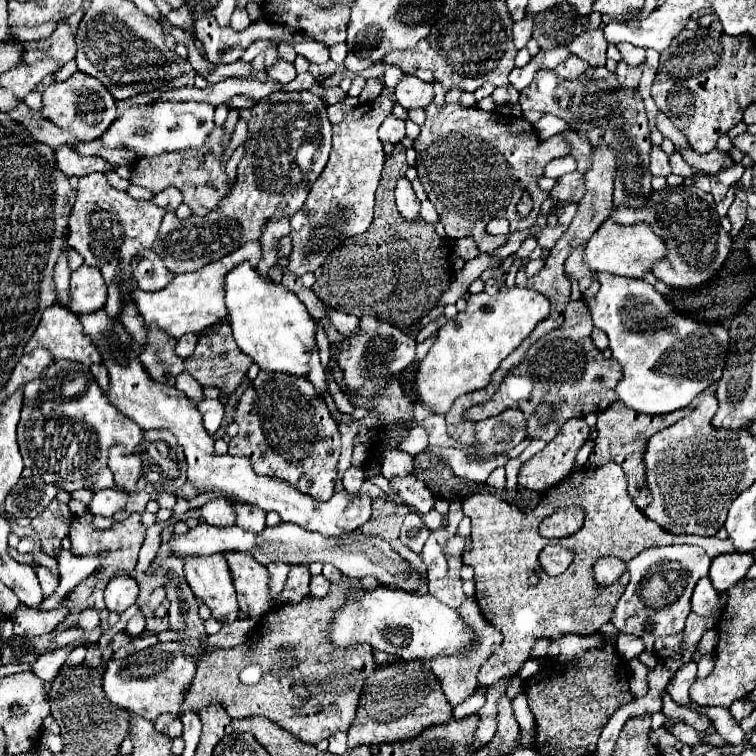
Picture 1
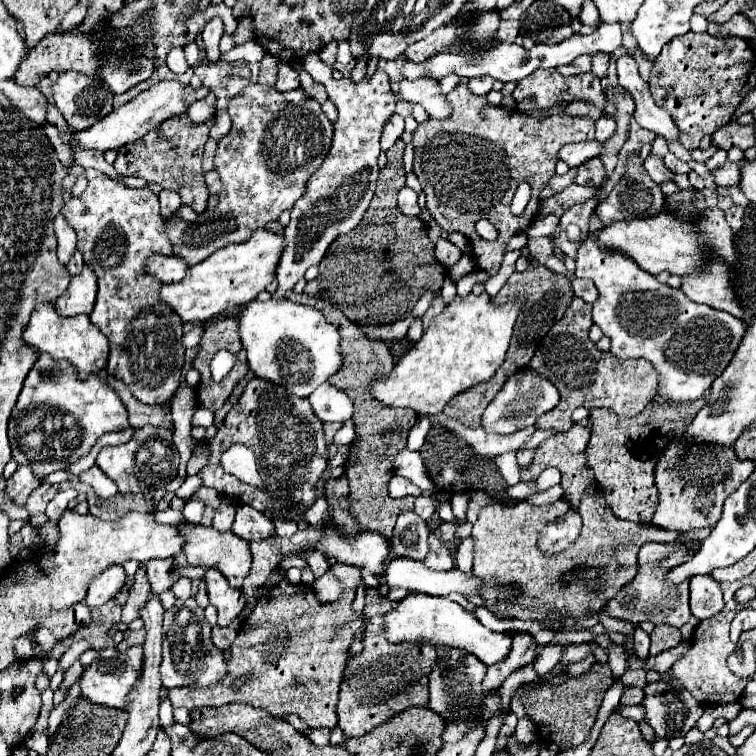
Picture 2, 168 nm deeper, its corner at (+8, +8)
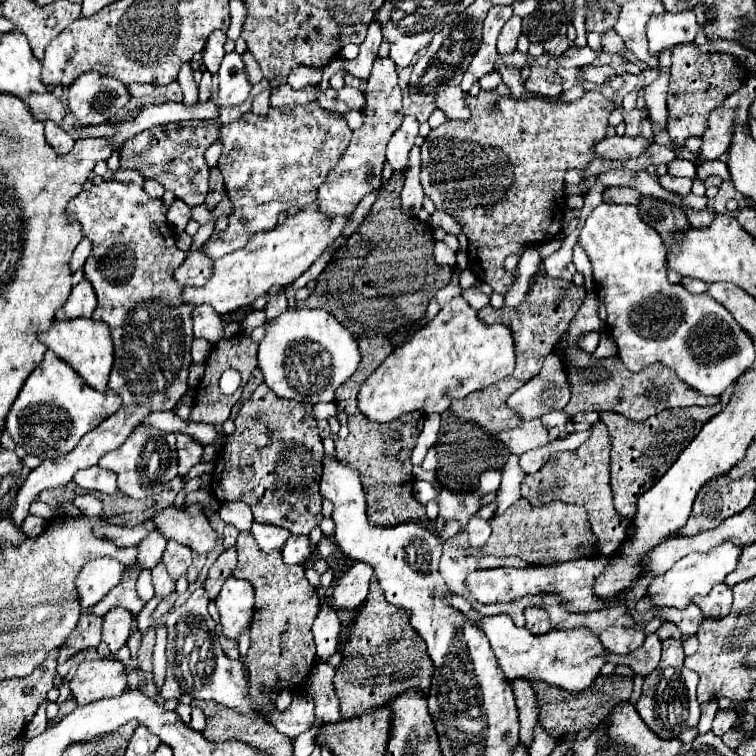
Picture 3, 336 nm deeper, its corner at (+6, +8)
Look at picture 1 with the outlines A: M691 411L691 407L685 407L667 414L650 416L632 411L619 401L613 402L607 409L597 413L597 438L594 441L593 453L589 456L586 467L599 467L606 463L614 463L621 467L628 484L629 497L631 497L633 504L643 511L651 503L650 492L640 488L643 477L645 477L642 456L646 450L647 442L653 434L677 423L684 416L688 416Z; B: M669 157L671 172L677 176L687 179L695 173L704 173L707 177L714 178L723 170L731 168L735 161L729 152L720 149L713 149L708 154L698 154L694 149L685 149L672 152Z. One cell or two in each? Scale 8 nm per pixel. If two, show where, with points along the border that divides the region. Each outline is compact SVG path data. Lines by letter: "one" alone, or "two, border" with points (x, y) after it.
A: one
B: two, border (680, 151), (679, 154), (696, 172)

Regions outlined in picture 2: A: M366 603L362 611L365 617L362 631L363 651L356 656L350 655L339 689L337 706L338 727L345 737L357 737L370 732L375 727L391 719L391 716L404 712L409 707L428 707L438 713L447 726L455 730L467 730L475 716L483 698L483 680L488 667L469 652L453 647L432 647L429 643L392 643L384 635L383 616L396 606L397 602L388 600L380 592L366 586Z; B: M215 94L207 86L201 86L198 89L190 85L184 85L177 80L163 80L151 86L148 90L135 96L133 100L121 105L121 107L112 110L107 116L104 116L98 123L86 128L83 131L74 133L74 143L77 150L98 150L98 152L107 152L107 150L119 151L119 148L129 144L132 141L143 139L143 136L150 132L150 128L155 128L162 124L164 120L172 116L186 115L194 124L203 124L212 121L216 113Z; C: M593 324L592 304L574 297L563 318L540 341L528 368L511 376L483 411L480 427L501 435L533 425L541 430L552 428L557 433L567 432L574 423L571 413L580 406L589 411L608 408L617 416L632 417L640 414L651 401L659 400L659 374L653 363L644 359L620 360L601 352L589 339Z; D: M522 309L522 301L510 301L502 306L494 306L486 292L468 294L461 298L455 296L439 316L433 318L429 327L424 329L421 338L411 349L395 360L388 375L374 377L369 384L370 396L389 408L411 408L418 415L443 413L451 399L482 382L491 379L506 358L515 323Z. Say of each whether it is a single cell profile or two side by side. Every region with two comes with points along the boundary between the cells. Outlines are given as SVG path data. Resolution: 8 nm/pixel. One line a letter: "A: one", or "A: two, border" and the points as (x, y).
A: two, border (436, 647), (435, 660), (428, 676), (428, 706)
B: two, border (211, 91), (200, 99), (195, 100), (184, 114)
C: two, border (528, 368), (544, 375), (555, 386), (560, 396), (559, 401), (546, 411), (536, 424)
D: one

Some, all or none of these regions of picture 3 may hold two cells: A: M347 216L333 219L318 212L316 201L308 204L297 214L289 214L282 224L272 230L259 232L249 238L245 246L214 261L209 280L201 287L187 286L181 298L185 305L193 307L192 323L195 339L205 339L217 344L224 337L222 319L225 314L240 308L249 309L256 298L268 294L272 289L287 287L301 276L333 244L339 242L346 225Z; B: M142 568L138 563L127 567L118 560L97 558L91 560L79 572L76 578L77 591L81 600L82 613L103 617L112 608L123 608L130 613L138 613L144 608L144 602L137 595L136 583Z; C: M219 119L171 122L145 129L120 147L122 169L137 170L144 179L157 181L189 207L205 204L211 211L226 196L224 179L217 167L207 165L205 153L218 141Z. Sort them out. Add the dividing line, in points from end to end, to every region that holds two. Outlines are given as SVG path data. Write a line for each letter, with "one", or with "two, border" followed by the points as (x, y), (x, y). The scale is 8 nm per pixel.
A: two, border (194, 308), (201, 304), (208, 304), (221, 317)
B: two, border (125, 566), (120, 581), (97, 603), (94, 603), (89, 608), (82, 609)
C: two, border (210, 167), (207, 178), (208, 192), (204, 203)

